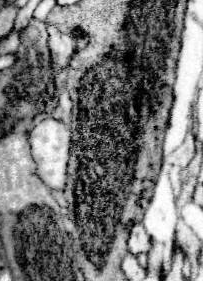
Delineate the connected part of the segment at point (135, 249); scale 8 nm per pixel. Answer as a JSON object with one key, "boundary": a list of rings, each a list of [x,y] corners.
{"boundary":[[[133,223],[131,231],[129,231],[129,251],[139,255],[139,253],[147,253],[149,247],[151,247],[151,241],[149,241],[149,235],[145,233],[143,225]]]}

